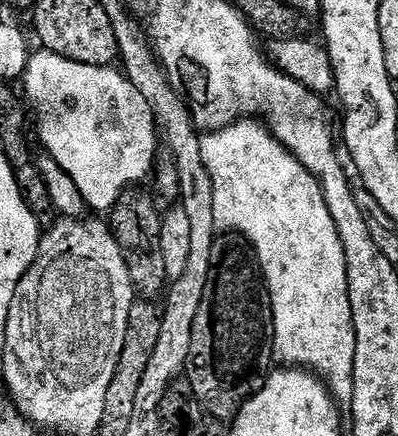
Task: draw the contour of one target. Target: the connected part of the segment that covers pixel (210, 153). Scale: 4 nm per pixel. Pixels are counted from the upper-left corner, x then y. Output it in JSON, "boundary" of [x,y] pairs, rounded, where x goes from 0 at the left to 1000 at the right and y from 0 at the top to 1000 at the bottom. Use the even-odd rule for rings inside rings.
{"boundary":[[[646,273],[595,278],[565,296],[550,296],[508,312],[505,344],[510,346],[510,374],[520,383],[523,401],[530,404],[533,415],[545,528],[555,534],[583,534],[606,541],[623,553],[676,663],[686,722],[688,826],[711,842],[771,844],[796,856],[817,874],[854,940],[867,947],[879,945],[889,915],[889,823],[897,789],[892,787],[889,722],[882,713],[877,642],[869,622],[869,578],[862,576],[859,550],[852,548],[849,525],[842,521],[829,479],[819,470],[819,452],[809,443],[807,424],[714,333],[698,328],[686,305]]]}

